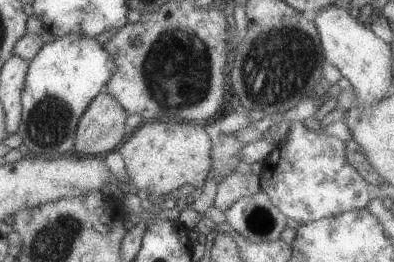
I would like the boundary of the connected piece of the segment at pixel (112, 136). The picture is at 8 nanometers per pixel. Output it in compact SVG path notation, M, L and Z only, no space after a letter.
M103 90L90 102L90 105L84 110L84 114L79 119L74 134L73 149L75 154L84 157L102 158L102 156L113 151L116 144L124 138L129 130L125 126L126 117L125 111L118 105L118 102Z

